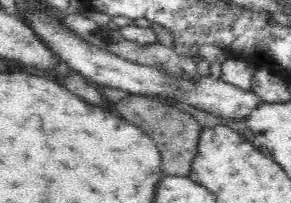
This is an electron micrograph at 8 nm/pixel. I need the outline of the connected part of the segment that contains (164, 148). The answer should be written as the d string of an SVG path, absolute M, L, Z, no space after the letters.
M128 94L114 104L114 114L120 114L143 130L157 144L162 156L161 171L164 175L189 176L189 172L197 155L198 139L203 127L190 115L166 103L146 97L144 95Z

